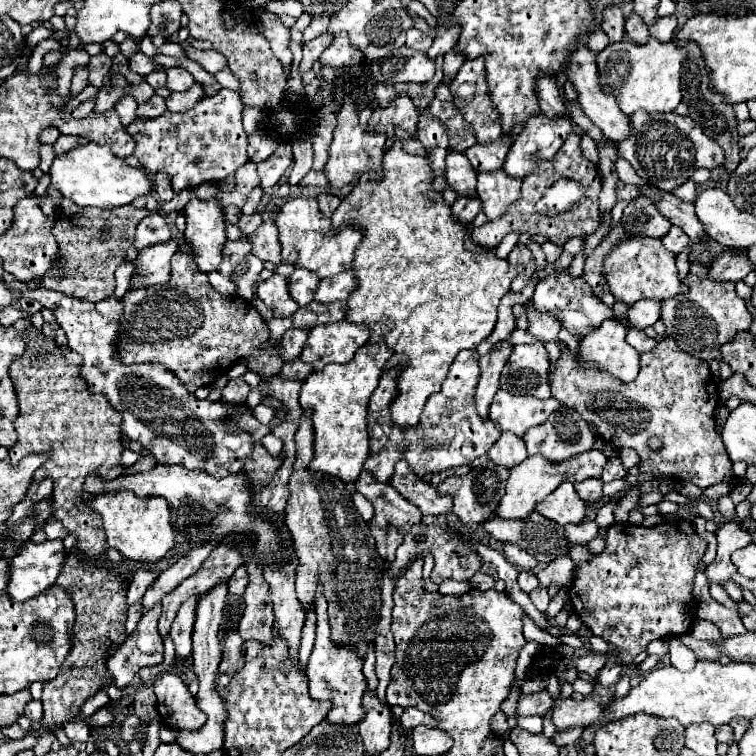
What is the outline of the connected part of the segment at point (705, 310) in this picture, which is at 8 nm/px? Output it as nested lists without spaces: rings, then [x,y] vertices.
[[[688,279],[688,291],[680,293],[674,299],[662,303],[660,319],[666,325],[666,337],[672,337],[680,351],[690,353],[702,361],[712,361],[720,357],[720,345],[730,341],[736,333],[742,333],[750,327],[752,315],[746,309],[746,303],[736,295],[734,283],[714,283],[706,279]]]

